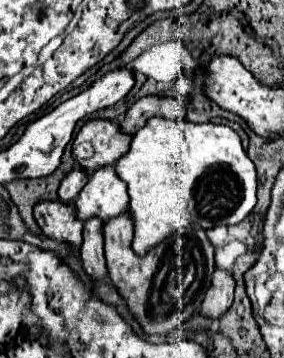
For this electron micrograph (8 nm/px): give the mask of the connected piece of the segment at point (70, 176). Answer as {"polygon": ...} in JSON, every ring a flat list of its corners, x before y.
{"polygon":[[76,164,62,180,60,190,58,190,58,198,66,204,70,204,76,198,76,192,80,192,80,188,86,184,88,176,84,174,84,168,80,168,80,164]]}

